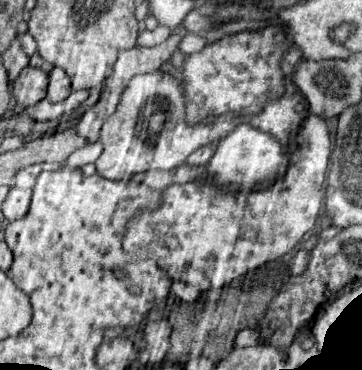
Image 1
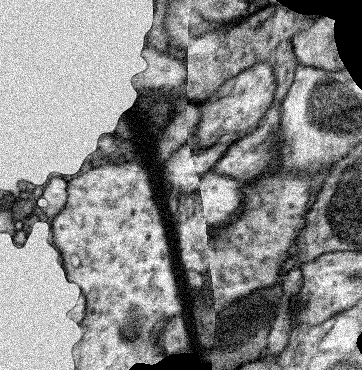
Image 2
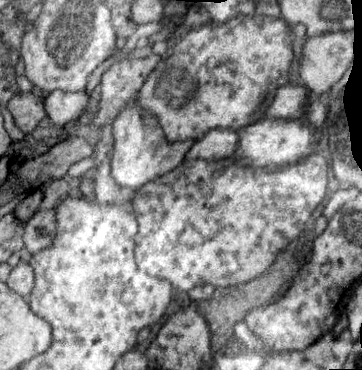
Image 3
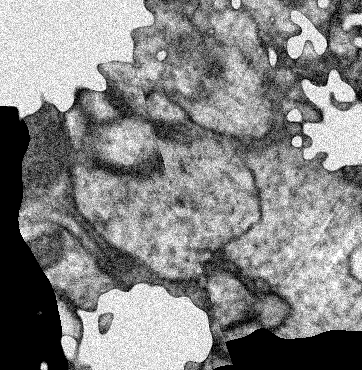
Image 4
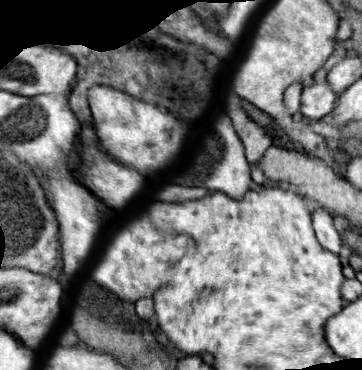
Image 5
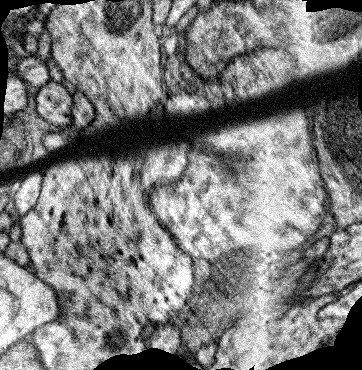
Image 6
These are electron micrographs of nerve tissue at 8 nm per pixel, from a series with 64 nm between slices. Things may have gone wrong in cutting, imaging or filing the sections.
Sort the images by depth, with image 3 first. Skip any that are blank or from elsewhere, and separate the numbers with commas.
3, 4, 1, 5, 6, 2

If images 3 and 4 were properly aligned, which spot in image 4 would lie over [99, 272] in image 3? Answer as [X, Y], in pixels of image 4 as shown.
[296, 217]

